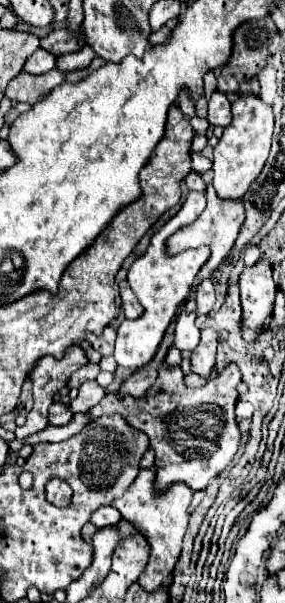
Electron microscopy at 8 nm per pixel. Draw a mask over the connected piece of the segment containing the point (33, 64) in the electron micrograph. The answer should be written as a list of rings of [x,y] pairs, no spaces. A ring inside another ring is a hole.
[[[39,47],[37,53],[33,53],[33,57],[27,57],[23,71],[33,73],[33,75],[41,75],[41,73],[51,71],[53,67],[55,67],[55,55]]]

